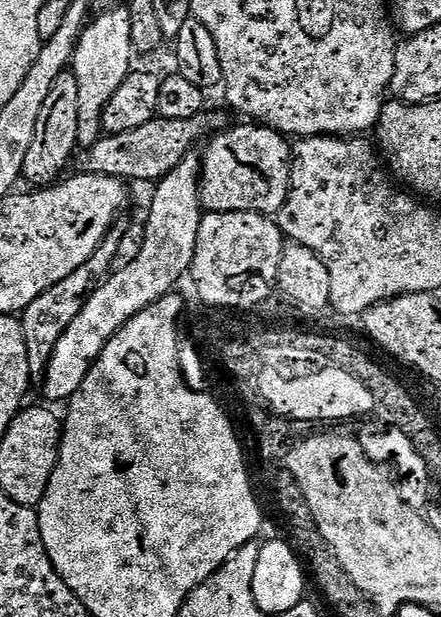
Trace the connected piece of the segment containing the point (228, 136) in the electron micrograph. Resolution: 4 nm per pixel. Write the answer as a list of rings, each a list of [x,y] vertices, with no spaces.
[[[260,123],[245,124],[249,125],[226,128],[208,142],[210,145],[201,157],[199,192],[202,210],[273,215],[287,199],[291,184],[291,145],[288,145],[286,134]]]

